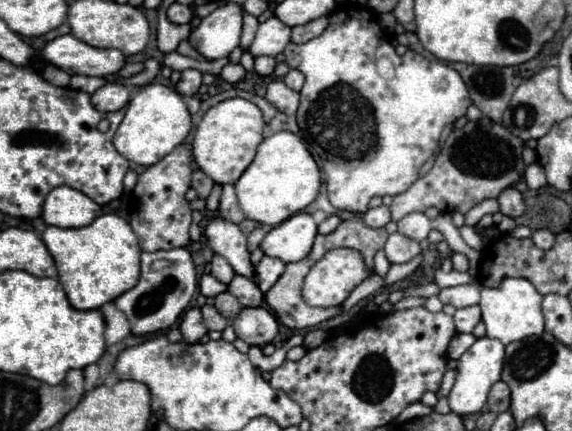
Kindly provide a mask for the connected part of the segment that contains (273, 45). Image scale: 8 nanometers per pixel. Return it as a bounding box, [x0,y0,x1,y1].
[248,16,290,58]

